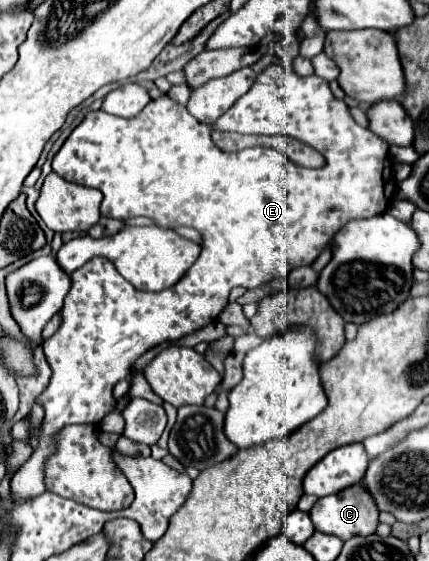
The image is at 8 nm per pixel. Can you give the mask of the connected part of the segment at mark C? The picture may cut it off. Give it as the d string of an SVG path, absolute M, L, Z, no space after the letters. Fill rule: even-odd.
M361 482L333 494L333 496L319 498L315 502L315 506L309 510L309 516L313 520L315 530L319 530L323 534L333 534L333 536L337 536L341 540L349 540L351 536L369 536L379 526L377 502Z

